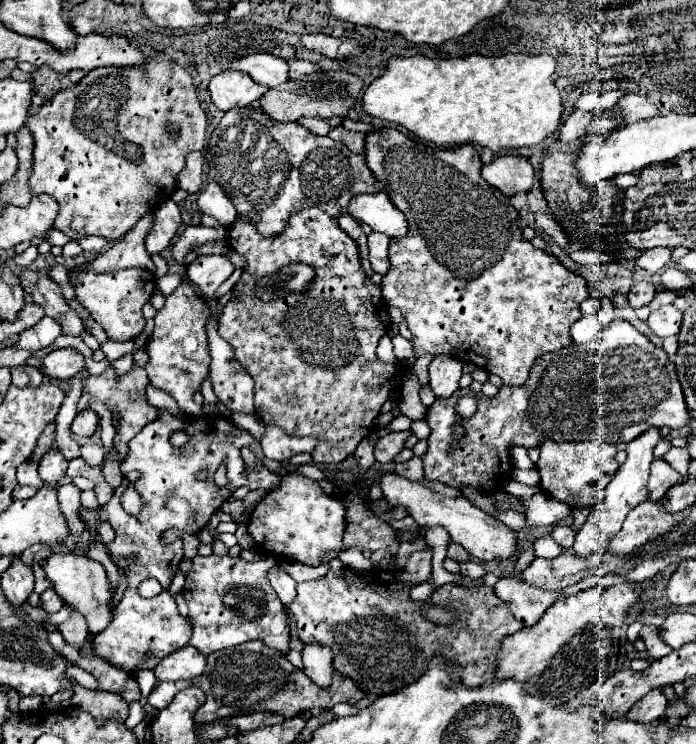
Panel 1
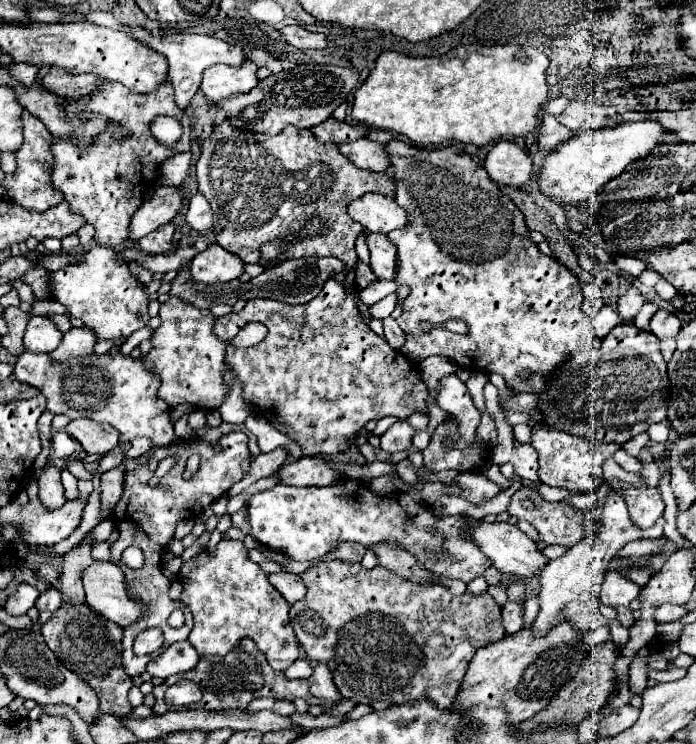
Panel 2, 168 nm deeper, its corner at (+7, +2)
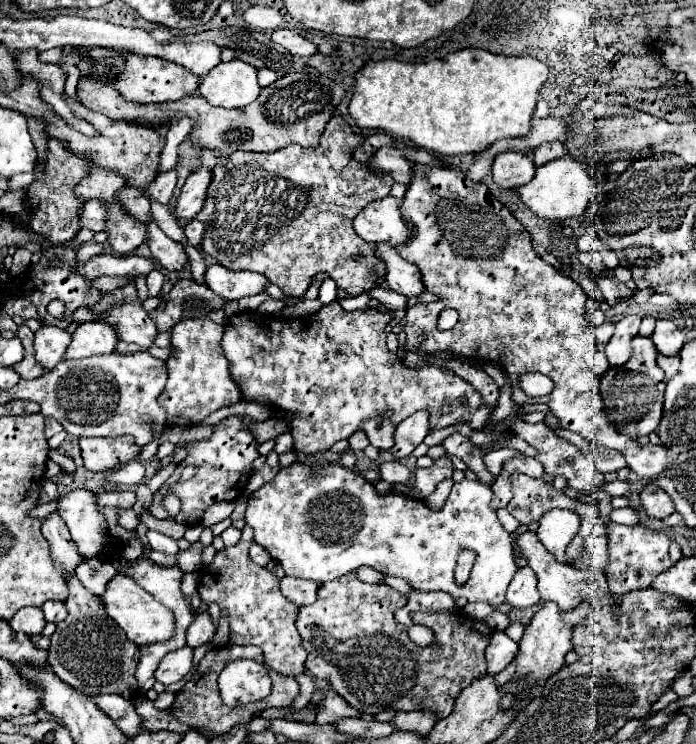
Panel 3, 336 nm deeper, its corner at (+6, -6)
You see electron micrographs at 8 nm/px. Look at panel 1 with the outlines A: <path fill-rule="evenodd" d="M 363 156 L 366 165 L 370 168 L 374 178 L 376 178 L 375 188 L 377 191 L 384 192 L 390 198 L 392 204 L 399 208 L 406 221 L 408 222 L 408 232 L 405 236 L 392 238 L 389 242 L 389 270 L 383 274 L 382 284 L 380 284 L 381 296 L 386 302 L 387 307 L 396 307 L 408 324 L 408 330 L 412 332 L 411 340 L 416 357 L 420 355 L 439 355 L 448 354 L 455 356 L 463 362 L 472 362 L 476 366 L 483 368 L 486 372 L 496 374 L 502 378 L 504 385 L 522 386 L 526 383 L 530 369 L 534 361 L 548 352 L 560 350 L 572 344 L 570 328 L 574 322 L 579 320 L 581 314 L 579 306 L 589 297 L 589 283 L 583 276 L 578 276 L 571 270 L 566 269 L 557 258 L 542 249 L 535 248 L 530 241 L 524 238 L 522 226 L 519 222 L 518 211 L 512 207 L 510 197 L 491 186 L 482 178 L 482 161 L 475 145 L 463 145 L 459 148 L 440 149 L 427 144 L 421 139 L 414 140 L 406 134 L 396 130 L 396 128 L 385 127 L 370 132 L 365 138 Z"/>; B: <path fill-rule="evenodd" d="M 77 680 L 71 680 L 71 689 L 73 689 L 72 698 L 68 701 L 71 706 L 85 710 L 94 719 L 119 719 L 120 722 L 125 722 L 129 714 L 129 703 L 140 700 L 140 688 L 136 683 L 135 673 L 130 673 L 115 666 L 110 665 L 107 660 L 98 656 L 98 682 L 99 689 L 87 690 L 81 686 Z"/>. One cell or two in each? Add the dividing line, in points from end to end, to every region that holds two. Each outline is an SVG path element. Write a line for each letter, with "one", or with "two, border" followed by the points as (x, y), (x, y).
A: one
B: two, border (99, 689), (115, 691), (128, 703)

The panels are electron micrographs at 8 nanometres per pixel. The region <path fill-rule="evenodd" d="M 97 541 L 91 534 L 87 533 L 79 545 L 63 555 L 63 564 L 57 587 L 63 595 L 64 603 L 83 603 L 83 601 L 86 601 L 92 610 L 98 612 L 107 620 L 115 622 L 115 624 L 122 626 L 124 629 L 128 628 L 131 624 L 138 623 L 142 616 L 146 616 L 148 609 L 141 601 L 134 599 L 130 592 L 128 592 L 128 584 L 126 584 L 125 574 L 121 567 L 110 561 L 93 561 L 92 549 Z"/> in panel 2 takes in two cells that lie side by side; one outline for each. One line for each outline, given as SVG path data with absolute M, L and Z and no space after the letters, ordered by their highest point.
M87 533L76 547L63 555L60 579L57 587L63 595L64 603L86 601L82 584L83 572L93 563L92 549L98 540Z
M93 561L89 568L83 572L82 584L87 605L107 620L115 622L124 629L131 624L138 623L142 616L146 616L148 613L147 607L141 601L134 599L128 592L128 584L126 584L123 569L113 562Z

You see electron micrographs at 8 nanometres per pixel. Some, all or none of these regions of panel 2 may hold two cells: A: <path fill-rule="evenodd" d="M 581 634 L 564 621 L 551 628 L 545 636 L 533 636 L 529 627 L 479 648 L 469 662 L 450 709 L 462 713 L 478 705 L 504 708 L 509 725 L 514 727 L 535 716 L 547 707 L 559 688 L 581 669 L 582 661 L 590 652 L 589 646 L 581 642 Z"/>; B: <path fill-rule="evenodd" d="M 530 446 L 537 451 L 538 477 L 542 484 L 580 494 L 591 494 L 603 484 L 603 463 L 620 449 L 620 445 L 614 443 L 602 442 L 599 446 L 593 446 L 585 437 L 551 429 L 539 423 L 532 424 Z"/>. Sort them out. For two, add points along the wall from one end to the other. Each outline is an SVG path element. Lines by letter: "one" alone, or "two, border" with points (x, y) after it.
A: one
B: one

